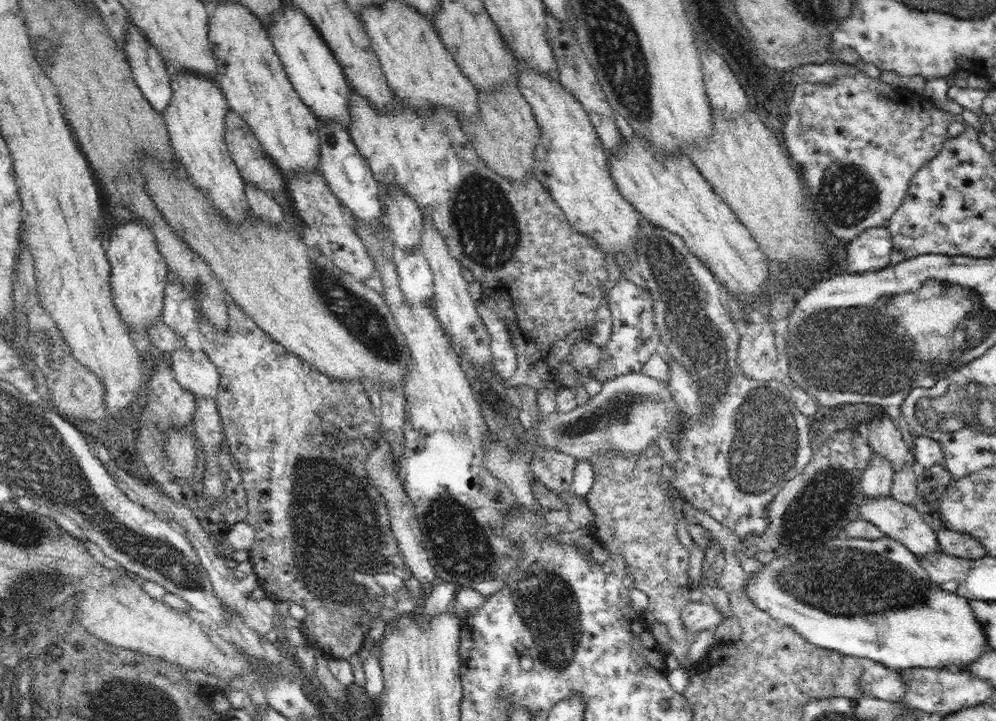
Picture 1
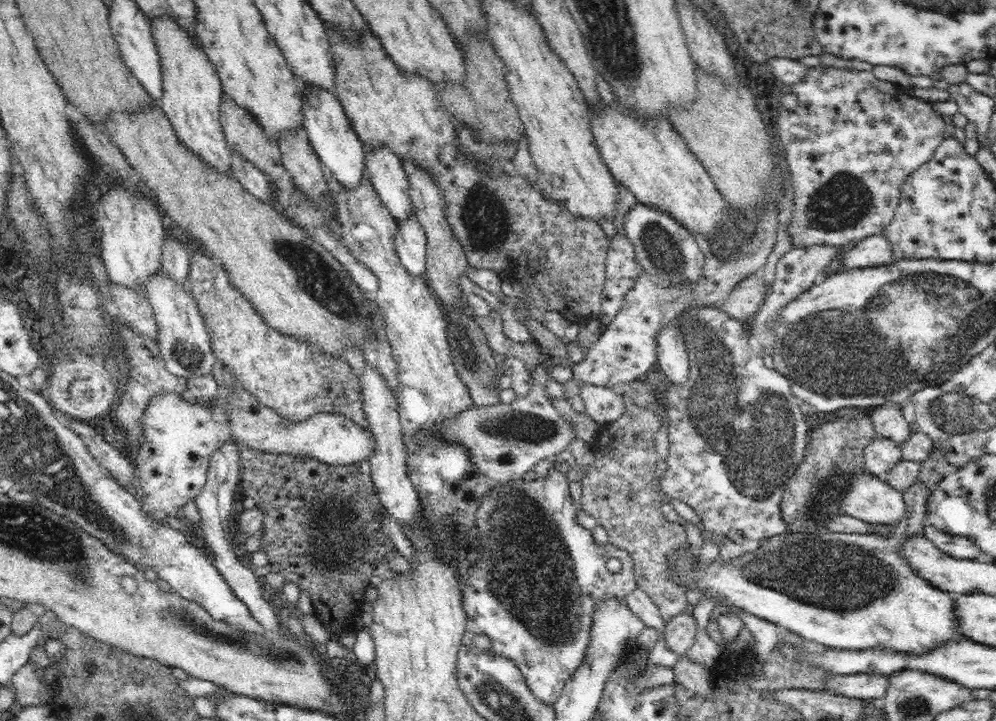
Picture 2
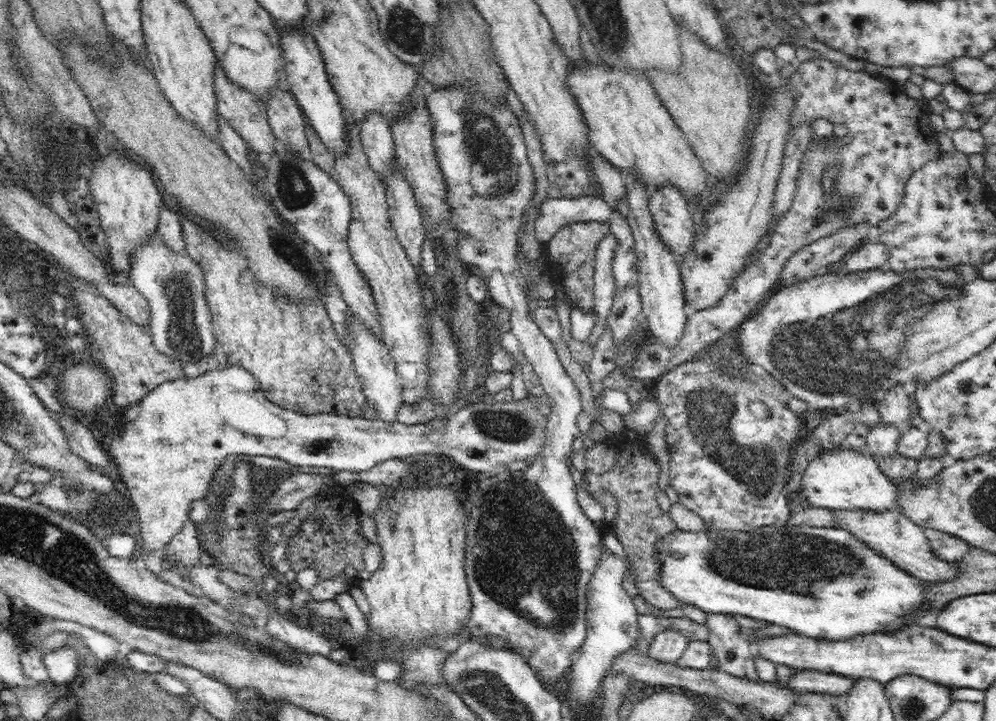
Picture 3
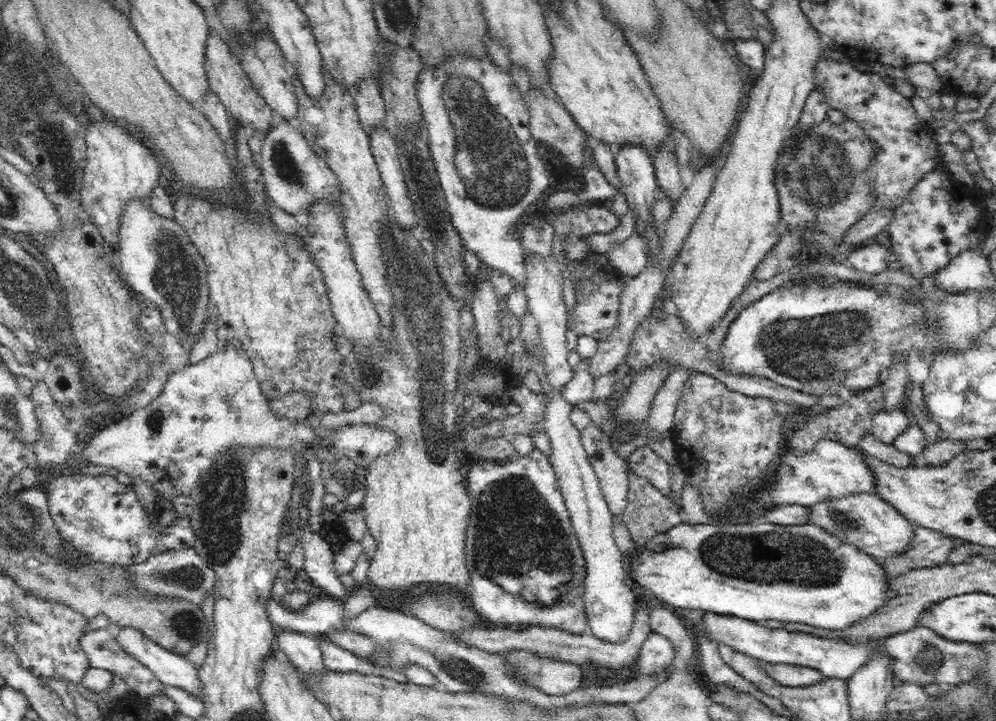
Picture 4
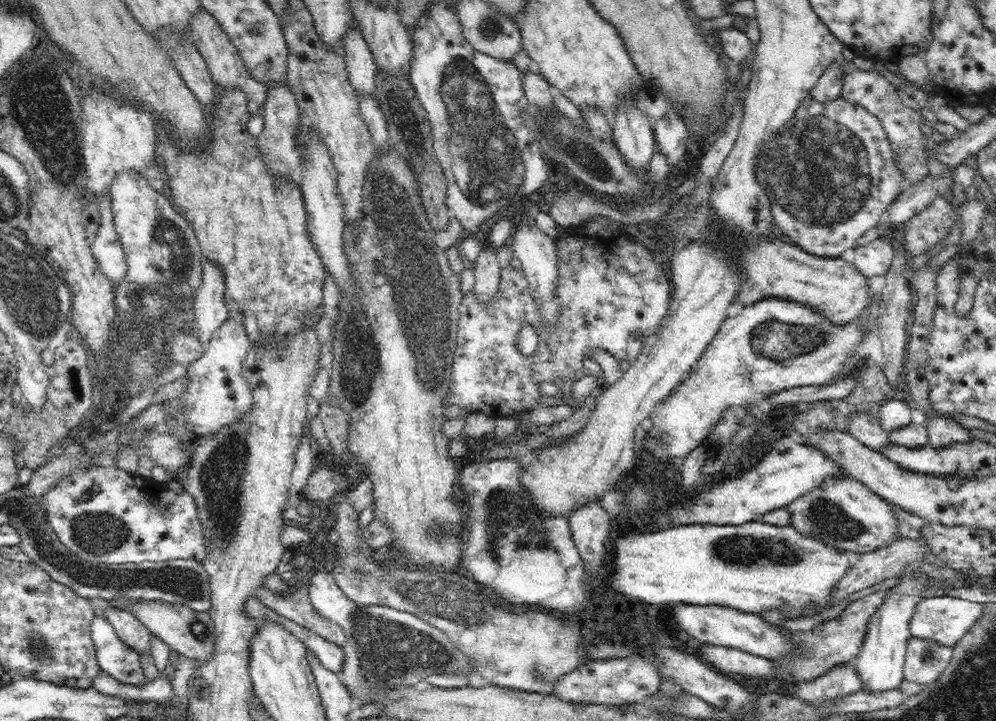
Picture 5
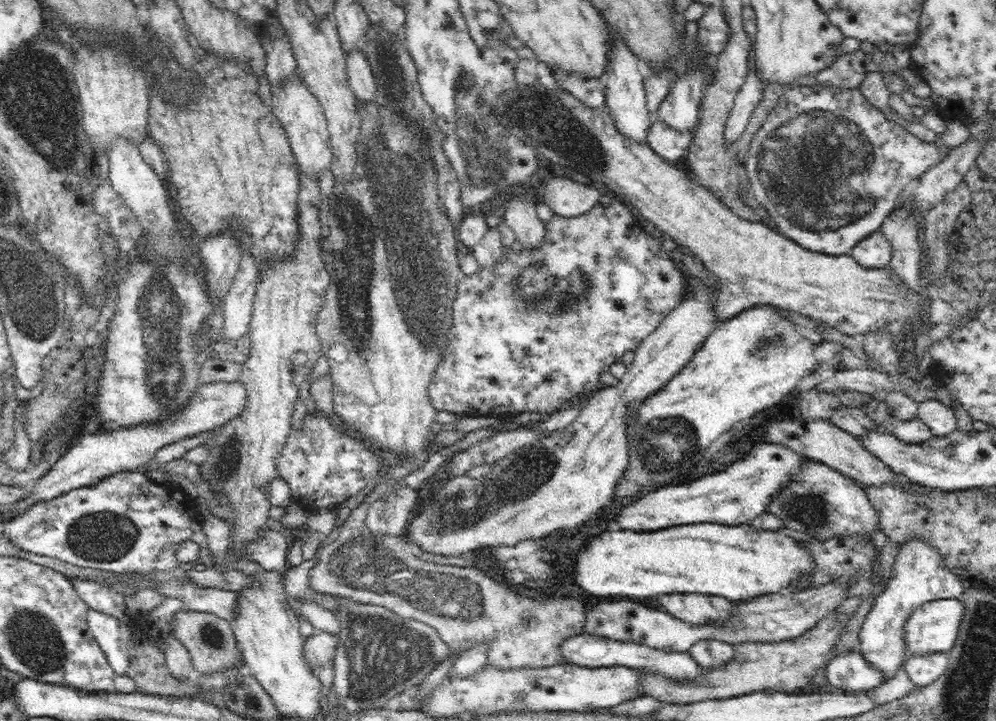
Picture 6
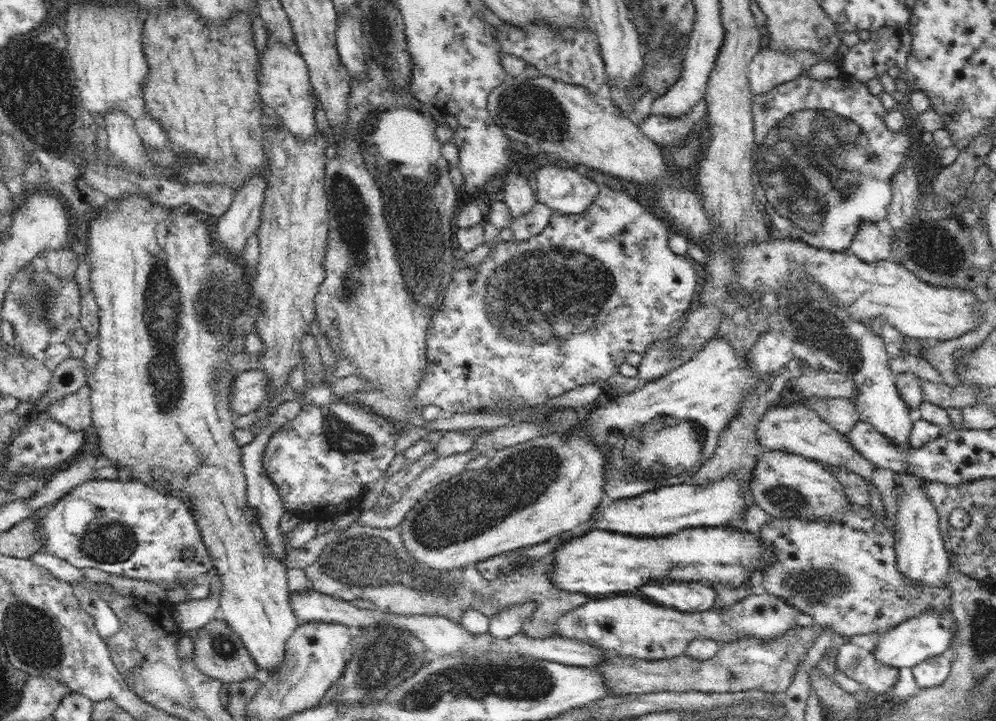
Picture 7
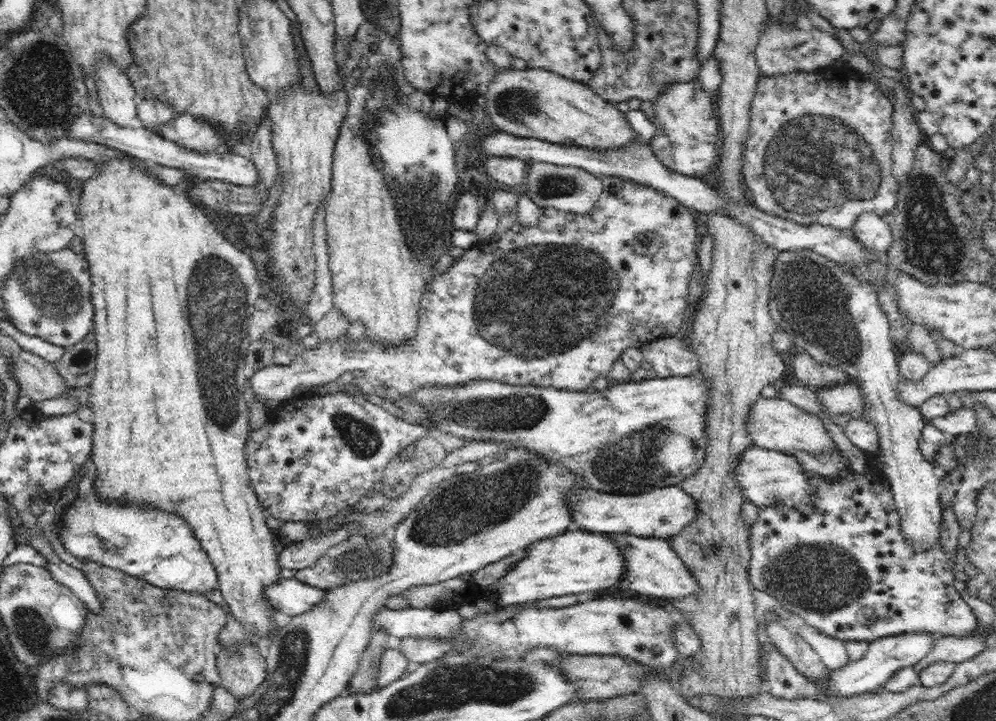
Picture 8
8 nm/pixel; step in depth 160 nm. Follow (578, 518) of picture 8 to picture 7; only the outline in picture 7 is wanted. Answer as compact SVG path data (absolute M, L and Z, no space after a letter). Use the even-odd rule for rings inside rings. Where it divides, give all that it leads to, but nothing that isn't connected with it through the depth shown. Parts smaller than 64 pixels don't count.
M729 478L704 488L678 484L660 488L658 492L642 493L622 500L608 502L608 499L603 499L594 512L594 528L636 538L672 537L687 529L719 527L722 523L728 522L730 518L736 516L737 507L744 504L742 497L743 494L740 496L738 491L738 483Z

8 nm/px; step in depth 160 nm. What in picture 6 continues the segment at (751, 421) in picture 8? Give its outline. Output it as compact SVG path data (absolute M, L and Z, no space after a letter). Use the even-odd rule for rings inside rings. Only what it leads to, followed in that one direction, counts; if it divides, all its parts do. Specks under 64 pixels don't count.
M800 415L797 418L774 420L774 422L766 424L764 440L770 444L782 445L816 462L827 464L845 477L850 477L857 484L880 484L888 482L894 477L894 474L888 471L888 467L881 464L876 457L873 457L868 450L860 445L853 434L838 428L826 418L808 418Z

